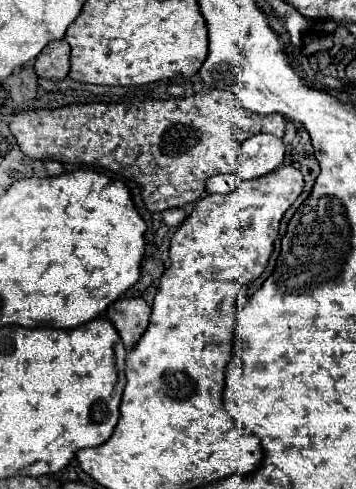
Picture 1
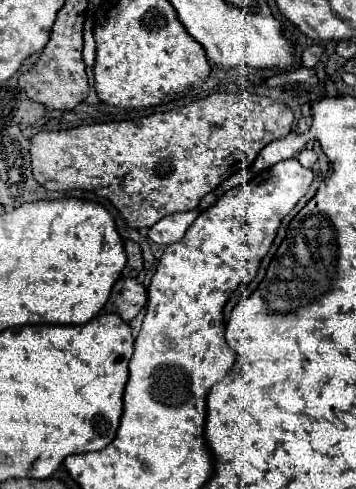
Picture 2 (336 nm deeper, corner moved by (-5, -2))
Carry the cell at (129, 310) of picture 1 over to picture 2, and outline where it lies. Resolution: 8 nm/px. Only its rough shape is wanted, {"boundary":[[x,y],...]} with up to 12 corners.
{"boundary":[[120,278],[104,312],[130,322],[144,308],[146,288]]}

